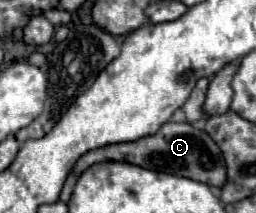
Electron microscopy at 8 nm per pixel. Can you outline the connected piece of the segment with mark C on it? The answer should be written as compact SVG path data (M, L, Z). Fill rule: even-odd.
M166 122L160 132L146 136L144 140L136 140L132 144L110 144L108 148L96 148L88 154L84 154L76 166L74 166L74 174L80 176L86 168L90 168L96 162L128 162L128 164L136 164L142 168L150 168L150 170L158 170L158 172L168 172L168 174L176 174L176 176L184 176L190 180L198 180L204 182L208 186L222 186L226 180L226 170L224 170L224 162L222 162L222 154L216 146L216 142L204 132L194 128L192 124L184 122L184 124L176 124L176 122Z

